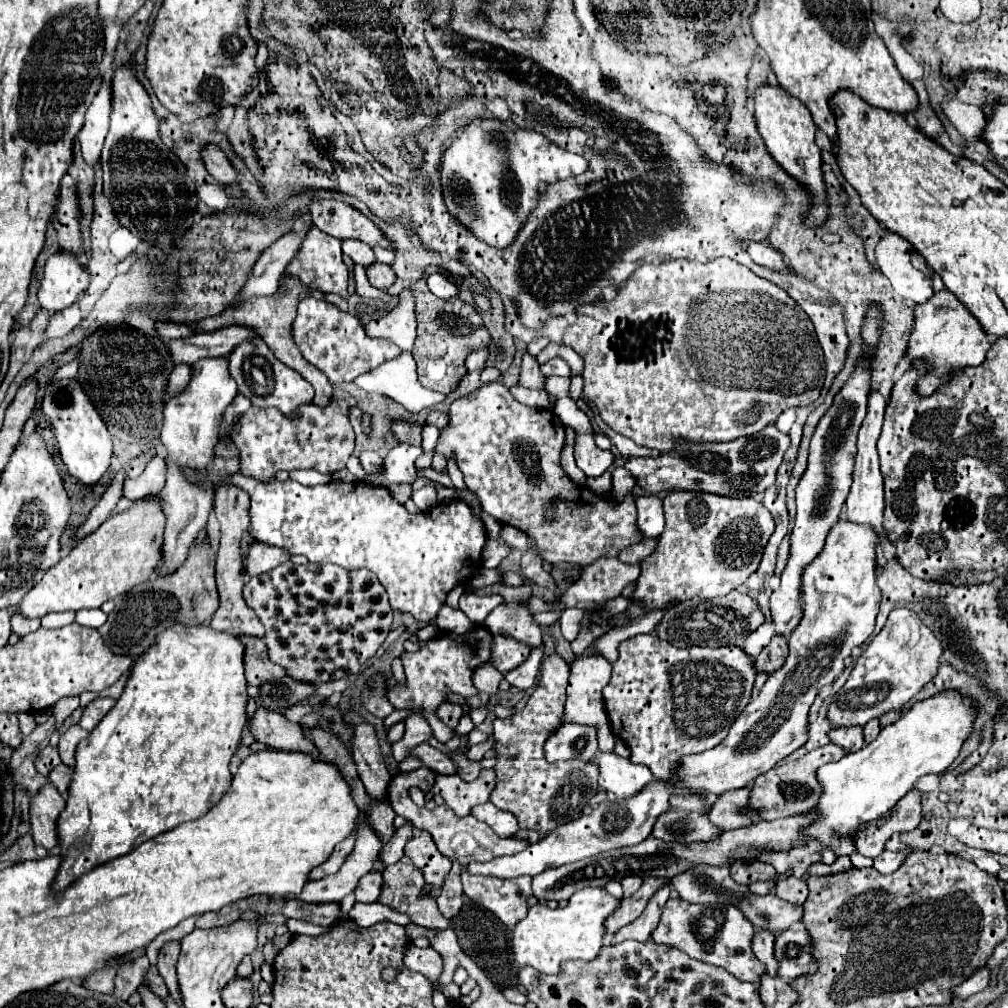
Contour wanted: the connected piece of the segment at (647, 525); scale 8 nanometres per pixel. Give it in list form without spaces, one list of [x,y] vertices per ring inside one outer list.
[[[640,496],[636,500],[638,506],[638,528],[646,538],[654,538],[662,534],[666,524],[662,500],[658,496]]]

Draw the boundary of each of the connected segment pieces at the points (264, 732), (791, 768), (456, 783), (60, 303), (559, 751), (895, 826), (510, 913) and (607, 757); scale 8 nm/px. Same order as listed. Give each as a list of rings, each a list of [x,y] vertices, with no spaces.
[[[256,708],[254,716],[248,722],[250,734],[274,750],[292,750],[292,752],[310,752],[318,758],[314,744],[304,736],[304,730],[298,724],[292,724],[278,712]]]
[[[826,744],[822,748],[816,748],[816,750],[808,752],[800,760],[778,764],[770,772],[766,772],[766,774],[762,774],[762,776],[758,776],[754,780],[754,790],[752,790],[752,796],[750,796],[750,806],[752,808],[762,808],[762,818],[764,820],[776,820],[776,818],[804,814],[804,812],[812,810],[818,804],[818,796],[822,794],[822,786],[820,786],[820,782],[816,778],[816,770],[822,764],[840,760],[846,754],[848,752],[844,748],[838,748],[836,744]]]
[[[482,770],[474,782],[460,780],[454,776],[436,776],[436,784],[432,788],[434,794],[440,794],[444,802],[454,810],[456,816],[468,816],[470,810],[478,804],[490,800],[490,788],[494,788],[494,770]]]
[[[58,252],[46,262],[38,302],[50,314],[62,312],[80,298],[80,294],[88,288],[88,282],[90,276],[76,262],[76,256],[70,252]]]
[[[566,722],[558,728],[550,740],[546,740],[546,760],[570,760],[582,756],[582,760],[592,760],[598,752],[596,726]]]
[[[910,790],[902,800],[898,800],[898,804],[890,812],[882,814],[870,824],[864,824],[858,832],[852,832],[850,838],[856,844],[856,852],[860,852],[862,856],[876,858],[884,850],[884,842],[892,834],[914,830],[922,820],[920,798],[920,790]]]
[[[462,870],[462,884],[468,898],[496,914],[502,924],[516,926],[522,918],[526,918],[526,900],[532,896],[528,876],[502,880],[488,876],[472,876]]]
[[[598,752],[594,758],[600,768],[600,786],[618,800],[640,794],[648,782],[654,780],[646,766],[630,764],[628,758],[620,758],[614,752]]]

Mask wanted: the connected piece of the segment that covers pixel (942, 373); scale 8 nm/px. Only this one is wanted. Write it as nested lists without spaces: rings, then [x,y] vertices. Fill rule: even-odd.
[[[942,290],[932,298],[928,298],[924,304],[918,304],[914,308],[914,316],[916,316],[916,322],[908,344],[908,354],[912,356],[912,360],[922,358],[934,368],[930,376],[924,376],[918,382],[918,394],[928,396],[930,392],[934,392],[934,388],[946,384],[954,368],[982,364],[990,348],[990,338],[978,324],[976,316],[972,316],[970,310],[950,290]]]

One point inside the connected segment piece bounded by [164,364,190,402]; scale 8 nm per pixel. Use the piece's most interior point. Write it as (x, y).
(181, 375)

